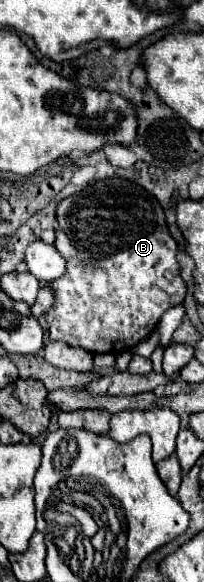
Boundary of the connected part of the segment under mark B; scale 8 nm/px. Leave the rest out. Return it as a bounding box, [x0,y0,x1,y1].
[43,179,187,355]

